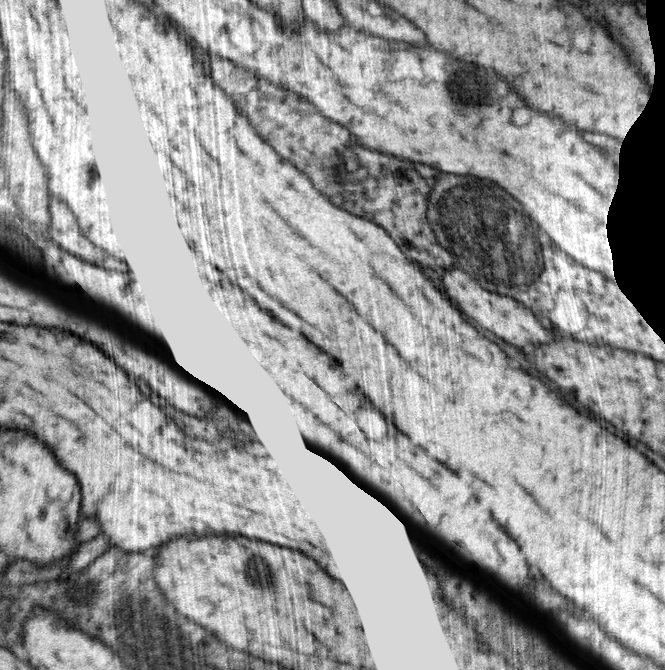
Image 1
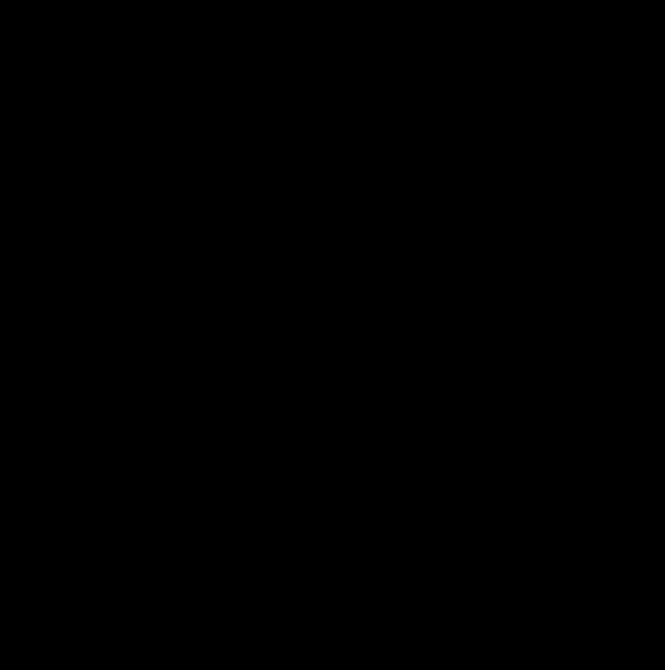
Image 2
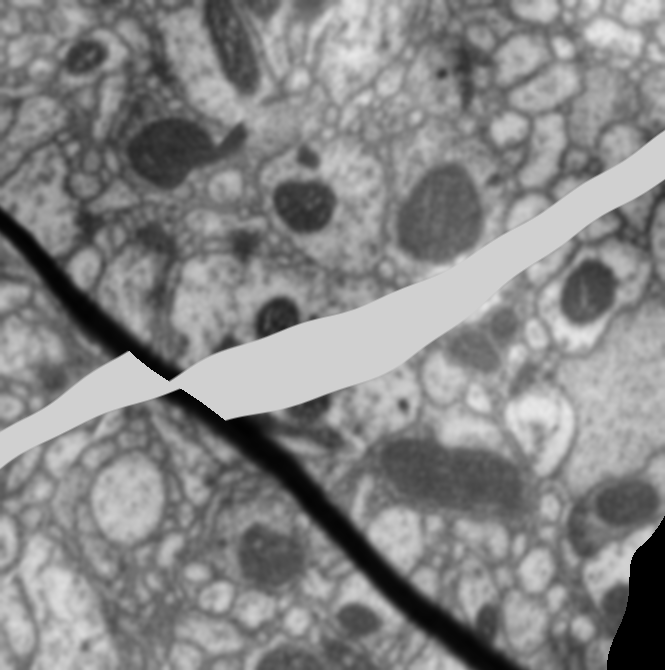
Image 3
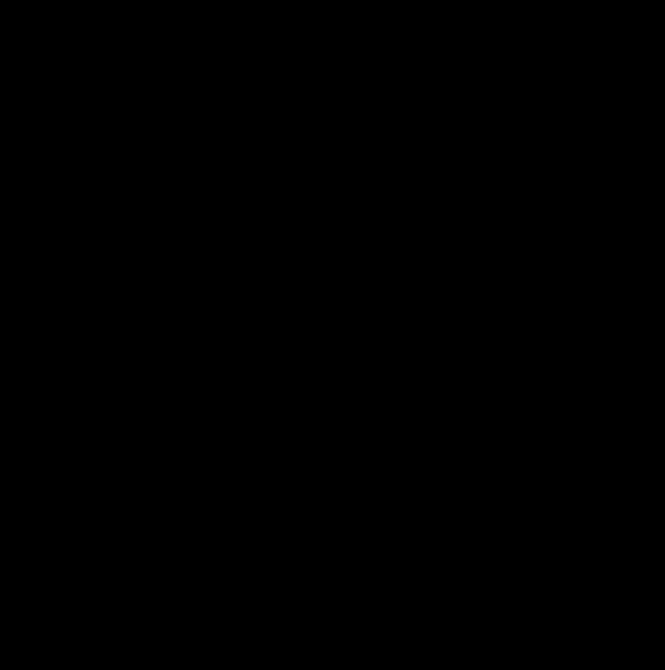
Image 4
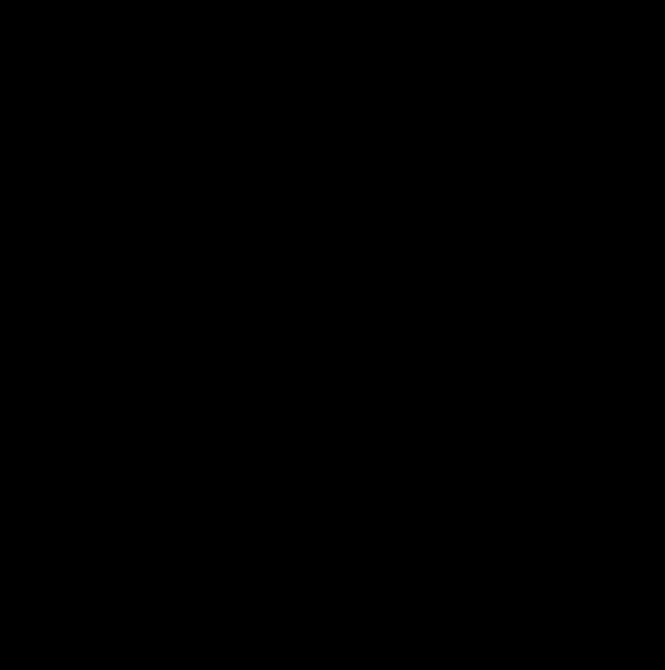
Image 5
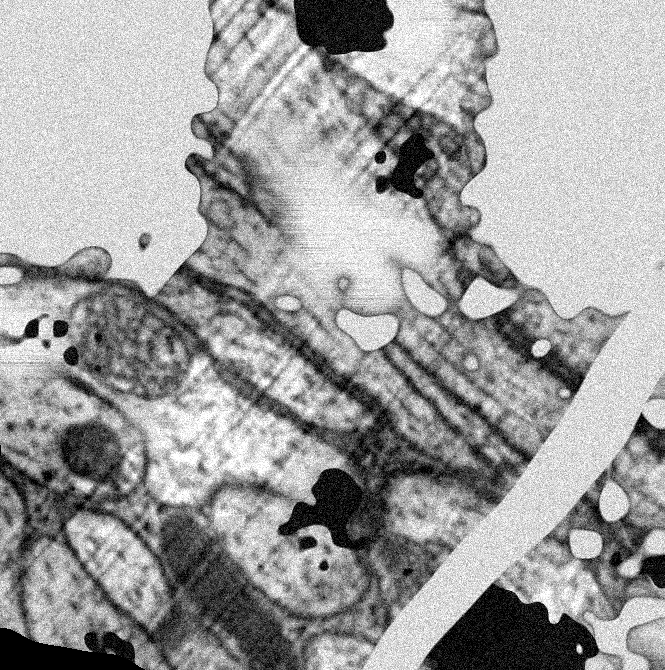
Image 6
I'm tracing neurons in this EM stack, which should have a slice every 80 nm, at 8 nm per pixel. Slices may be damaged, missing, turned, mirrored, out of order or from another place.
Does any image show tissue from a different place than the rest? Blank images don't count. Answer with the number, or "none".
3

